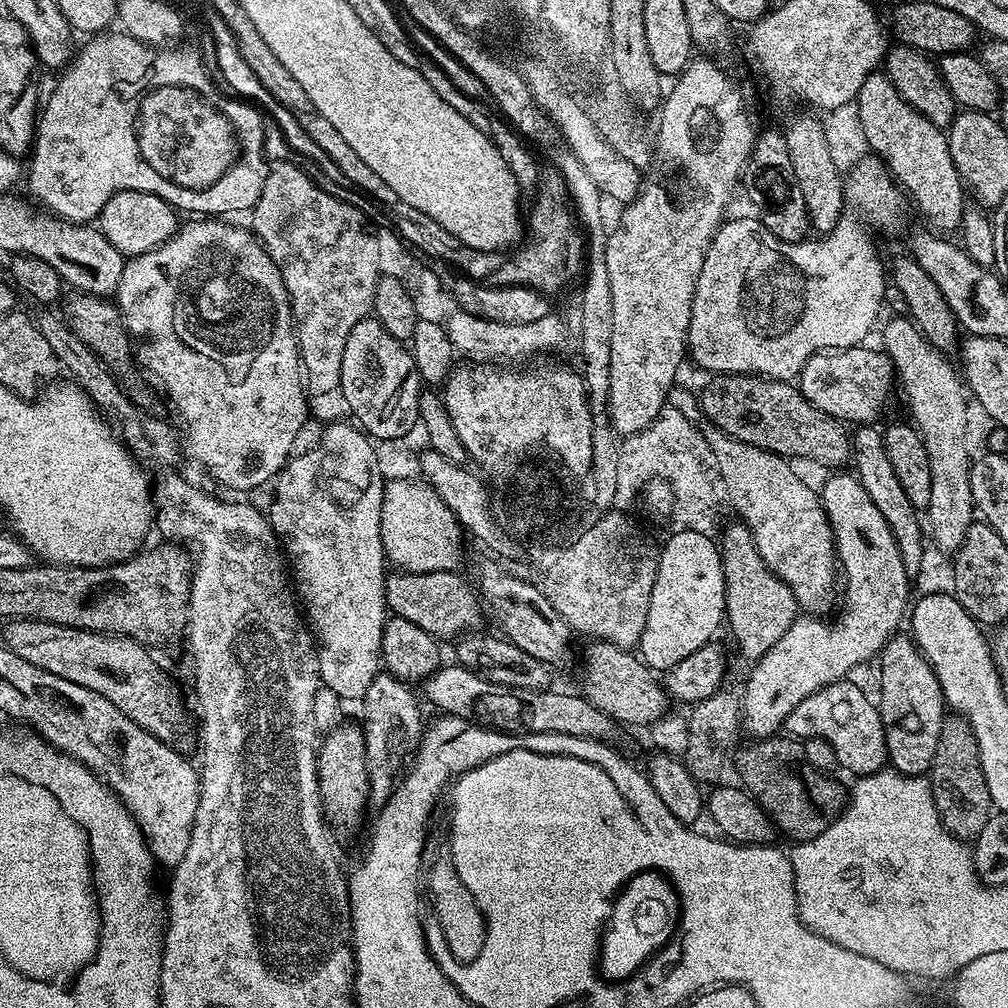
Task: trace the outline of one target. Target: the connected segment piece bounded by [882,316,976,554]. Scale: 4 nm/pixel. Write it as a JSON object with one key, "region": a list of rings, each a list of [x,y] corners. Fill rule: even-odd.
{"region":[[[909,317],[892,319],[884,328],[882,340],[883,351],[891,359],[897,383],[899,387],[901,384],[910,408],[911,421],[923,438],[930,458],[928,532],[936,547],[950,554],[959,548],[976,512],[969,480],[972,460],[968,458],[968,392],[955,365],[952,366],[948,358],[925,339]]]}

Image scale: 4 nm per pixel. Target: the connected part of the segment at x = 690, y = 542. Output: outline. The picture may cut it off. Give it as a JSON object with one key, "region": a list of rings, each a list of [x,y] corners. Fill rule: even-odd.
{"region":[[[691,531],[669,537],[660,549],[649,616],[638,643],[640,659],[663,674],[709,643],[725,620],[724,567],[717,541],[712,536]]]}

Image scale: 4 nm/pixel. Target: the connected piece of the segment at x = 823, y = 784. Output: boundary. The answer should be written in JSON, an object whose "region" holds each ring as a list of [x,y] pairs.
{"region":[[[777,734],[775,736],[765,736],[753,739],[752,744],[748,744],[740,753],[735,753],[734,764],[740,771],[739,783],[743,785],[757,802],[762,806],[762,810],[770,817],[773,825],[780,828],[788,836],[793,836],[793,841],[801,842],[814,839],[822,834],[831,823],[834,823],[843,814],[846,803],[846,788],[843,788],[827,772],[819,772],[806,758],[804,745],[799,739],[788,734]]]}

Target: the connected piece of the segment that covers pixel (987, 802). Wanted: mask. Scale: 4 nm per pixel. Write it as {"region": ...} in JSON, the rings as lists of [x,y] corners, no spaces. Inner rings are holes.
{"region":[[[950,716],[945,719],[928,779],[944,828],[961,840],[975,839],[991,816],[992,799],[986,787],[985,774],[982,773],[977,739],[963,717]]]}

